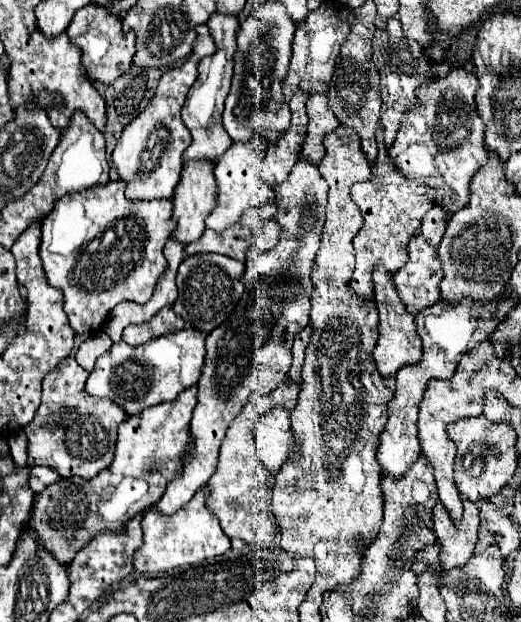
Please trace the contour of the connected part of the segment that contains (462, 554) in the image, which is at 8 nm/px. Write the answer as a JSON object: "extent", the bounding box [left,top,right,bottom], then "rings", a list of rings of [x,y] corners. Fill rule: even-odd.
{"extent":[433,495,479,571],"rings":[[[461,495],[465,513],[459,525],[455,525],[449,517],[449,513],[443,509],[443,505],[435,505],[433,509],[433,531],[437,535],[437,541],[441,545],[441,567],[443,571],[449,571],[453,567],[465,565],[469,557],[473,555],[475,543],[477,543],[477,525],[479,525],[479,513],[477,503],[469,501],[465,495]]]}

